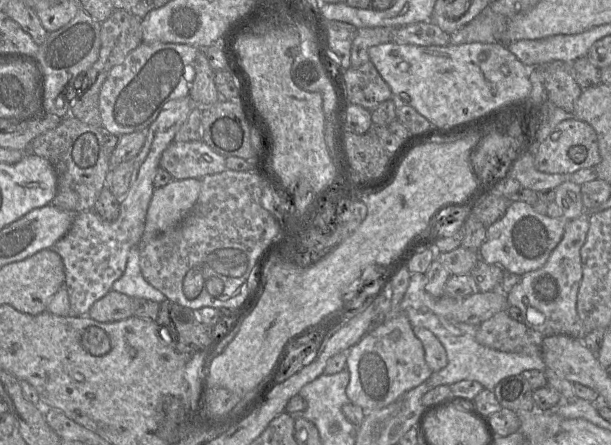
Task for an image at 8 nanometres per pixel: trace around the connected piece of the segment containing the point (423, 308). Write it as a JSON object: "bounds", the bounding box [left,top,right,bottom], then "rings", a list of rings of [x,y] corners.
{"bounds":[400,273,547,393],"rings":[[[412,273],[408,289],[400,303],[400,310],[408,317],[411,325],[413,327],[423,327],[430,330],[439,339],[439,341],[442,343],[442,345],[446,350],[448,363],[440,371],[432,373],[432,375],[429,378],[431,378],[432,381],[433,380],[438,381],[425,393],[427,393],[428,391],[430,391],[435,387],[447,384],[454,384],[462,380],[477,381],[480,384],[482,384],[485,389],[493,391],[495,386],[501,380],[507,377],[520,375],[522,374],[522,372],[526,370],[538,370],[544,372],[544,370],[547,368],[541,356],[530,356],[512,352],[502,352],[478,343],[475,336],[479,325],[452,321],[453,309],[457,309],[461,305],[463,298],[451,297],[445,294],[441,297],[432,296],[430,293],[426,291],[426,285],[427,285],[427,277],[425,274]]]}

